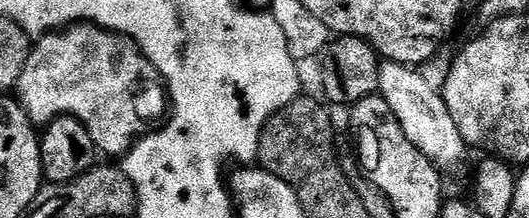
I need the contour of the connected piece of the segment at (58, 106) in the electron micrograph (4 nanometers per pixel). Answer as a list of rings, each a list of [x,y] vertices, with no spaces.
[[[76,22],[68,27],[46,33],[34,41],[28,61],[17,85],[17,99],[31,123],[46,126],[58,116],[77,118],[89,130],[96,149],[107,156],[122,158],[131,150],[132,144],[140,139],[144,131],[143,120],[159,116],[169,104],[169,97],[161,83],[158,70],[148,56],[143,55],[134,40],[98,28],[90,22]]]

